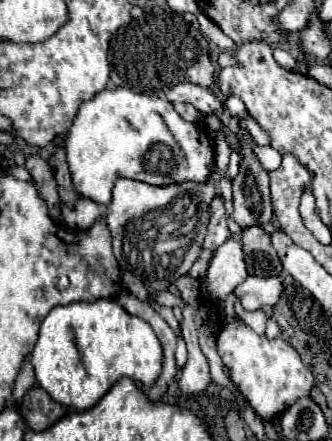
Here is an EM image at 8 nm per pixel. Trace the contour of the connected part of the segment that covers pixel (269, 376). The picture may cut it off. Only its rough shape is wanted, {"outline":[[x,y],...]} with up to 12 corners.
{"outline":[[238,321],[216,345],[264,421],[310,397],[314,373],[282,337]]}

